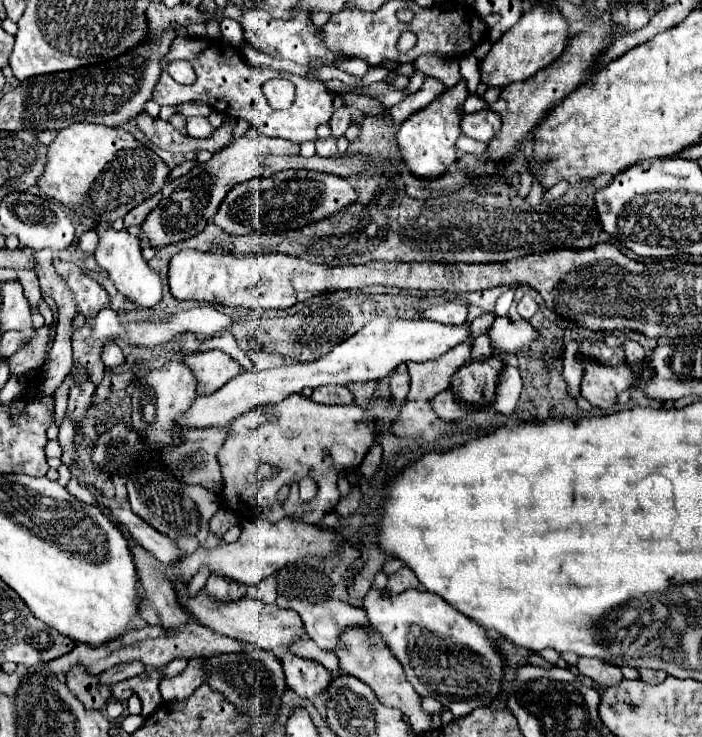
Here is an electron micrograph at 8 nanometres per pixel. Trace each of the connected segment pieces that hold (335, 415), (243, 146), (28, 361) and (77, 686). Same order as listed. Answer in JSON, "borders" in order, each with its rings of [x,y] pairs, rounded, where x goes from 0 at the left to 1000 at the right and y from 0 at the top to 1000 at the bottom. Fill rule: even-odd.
{"borders":[[[[429,535],[410,537],[409,543],[396,547],[395,551],[386,554],[363,554],[358,559],[349,559],[346,564],[340,564],[340,570],[335,570],[326,578],[326,594],[318,602],[315,613],[312,613],[312,630],[315,630],[315,640],[318,640],[318,670],[321,670],[321,681],[323,689],[329,689],[335,697],[340,700],[380,700],[386,708],[395,708],[403,700],[432,700],[434,697],[434,708],[437,711],[454,711],[457,703],[466,695],[474,695],[483,681],[483,669],[477,669],[477,654],[480,646],[494,638],[494,635],[509,635],[514,630],[514,624],[520,621],[520,616],[526,613],[526,608],[531,602],[537,602],[540,589],[537,589],[537,567],[531,567],[523,556],[517,556],[509,548],[497,548],[497,551],[463,551],[463,548],[452,548],[443,540],[434,540]],[[372,627],[380,627],[386,632],[395,635],[395,643],[389,646],[389,651],[372,654],[363,649],[363,638]],[[429,649],[446,649],[454,657],[454,676],[437,681],[426,678],[426,651]],[[400,659],[412,659],[412,676],[406,678],[406,684],[397,687],[395,681],[395,668]]],[[[358,174],[346,187],[332,187],[329,195],[323,201],[318,201],[315,206],[303,209],[303,214],[298,220],[278,225],[269,236],[244,244],[232,255],[232,261],[229,261],[232,271],[212,290],[212,296],[207,296],[207,301],[201,307],[201,323],[209,326],[212,334],[229,336],[229,334],[238,334],[238,331],[249,331],[249,328],[275,323],[278,318],[289,315],[298,296],[306,293],[306,288],[312,285],[312,277],[318,274],[321,263],[332,252],[375,236],[377,228],[372,225],[372,209],[417,212],[417,209],[426,209],[426,204],[423,204],[423,195],[395,193],[395,187],[375,185],[363,174]]],[[[73,442],[56,445],[56,453],[44,461],[41,472],[30,472],[24,480],[16,483],[13,497],[16,505],[38,505],[41,499],[58,499],[64,494],[67,467],[73,461]]],[[[115,901],[95,912],[95,931],[124,961],[132,963],[144,963],[158,950],[158,931],[141,928],[141,920],[130,917]]]]}

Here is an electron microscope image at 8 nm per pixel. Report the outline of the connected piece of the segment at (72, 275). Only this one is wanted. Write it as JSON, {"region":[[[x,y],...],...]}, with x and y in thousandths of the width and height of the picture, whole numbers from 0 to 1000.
{"region":[[[75,353],[75,361],[90,374],[90,380],[98,385],[98,391],[104,393],[104,399],[110,404],[110,421],[113,421],[113,426],[118,426],[121,431],[127,431],[127,429],[135,429],[141,421],[152,418],[155,402],[152,402],[152,396],[132,377],[127,377],[124,372],[118,372],[101,355]]]}

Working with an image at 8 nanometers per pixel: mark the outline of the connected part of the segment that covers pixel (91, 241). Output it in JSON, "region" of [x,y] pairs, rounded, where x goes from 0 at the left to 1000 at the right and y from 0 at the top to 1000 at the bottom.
{"region":[[[127,312],[127,315],[118,315],[115,320],[113,320],[113,336],[115,339],[121,339],[121,342],[135,342],[135,336],[138,336],[138,315],[135,312]]]}

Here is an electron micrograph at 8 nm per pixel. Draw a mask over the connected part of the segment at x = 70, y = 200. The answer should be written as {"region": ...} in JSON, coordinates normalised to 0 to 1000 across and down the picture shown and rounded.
{"region":[[[107,166],[98,174],[84,176],[81,187],[73,193],[56,258],[115,293],[161,304],[195,277],[224,263],[238,244],[241,225],[218,204],[192,190],[184,176],[172,171],[155,174]]]}

